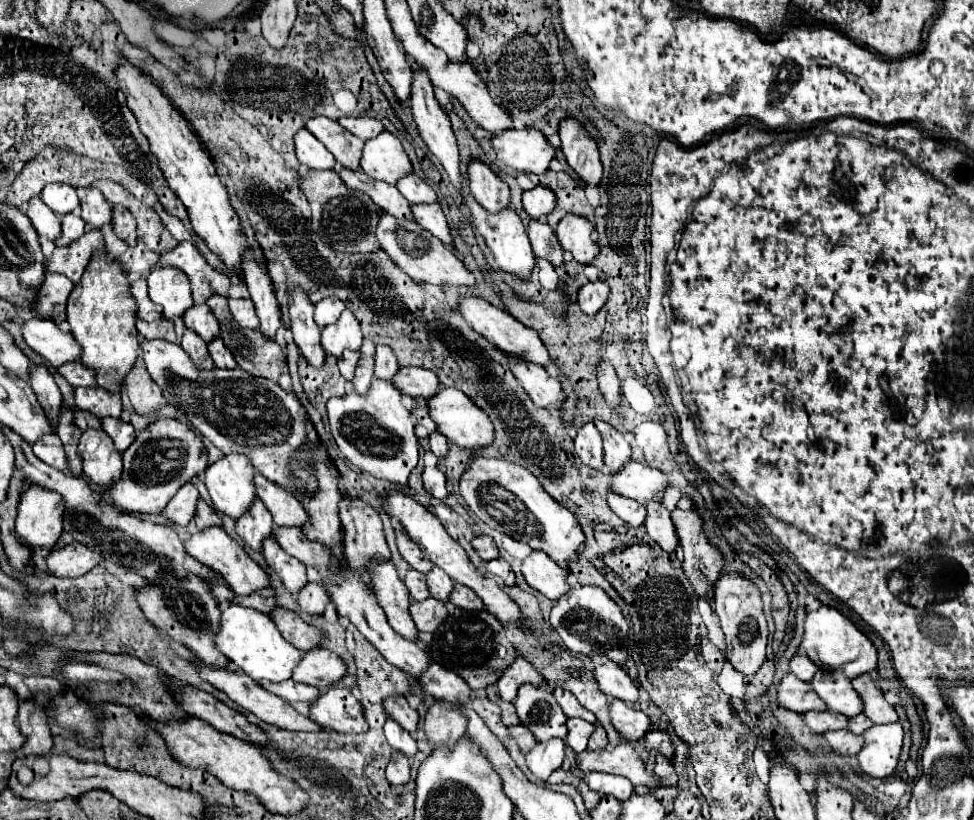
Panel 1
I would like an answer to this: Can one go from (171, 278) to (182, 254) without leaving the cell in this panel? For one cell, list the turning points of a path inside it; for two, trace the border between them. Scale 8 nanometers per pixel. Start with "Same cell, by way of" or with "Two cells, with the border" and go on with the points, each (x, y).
Two cells, with the border (158, 264), (161, 267), (178, 268), (179, 271), (182, 271), (189, 278), (194, 305)

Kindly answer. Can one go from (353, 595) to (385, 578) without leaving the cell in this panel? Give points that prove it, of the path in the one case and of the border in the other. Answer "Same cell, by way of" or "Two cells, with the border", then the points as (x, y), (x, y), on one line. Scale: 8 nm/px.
Two cells, with the border (373, 593), (377, 597), (378, 604), (384, 610), (392, 630), (397, 632), (397, 635), (400, 635), (404, 640), (416, 643)

